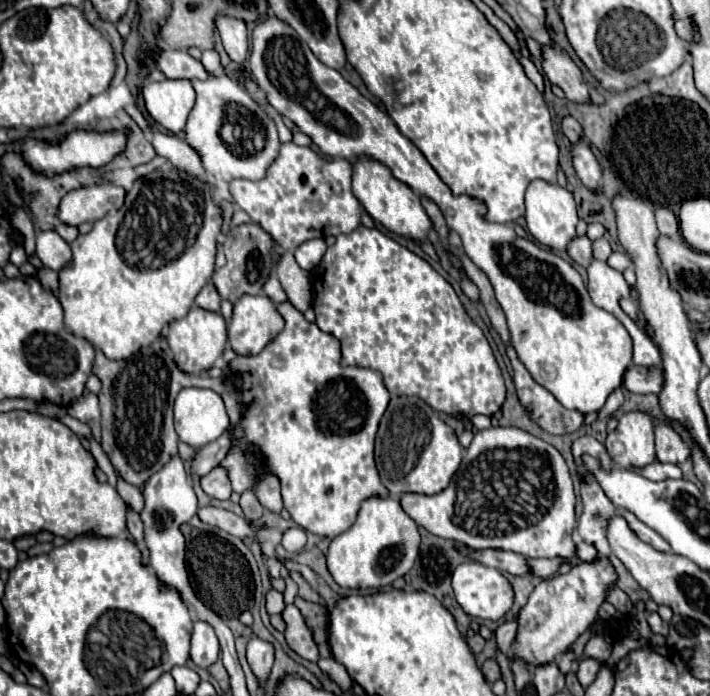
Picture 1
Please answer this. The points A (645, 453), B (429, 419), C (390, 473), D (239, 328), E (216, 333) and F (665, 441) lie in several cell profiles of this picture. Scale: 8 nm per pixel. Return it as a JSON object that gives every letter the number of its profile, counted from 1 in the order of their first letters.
{"A":1,"B":2,"C":2,"D":3,"E":4,"F":5}

